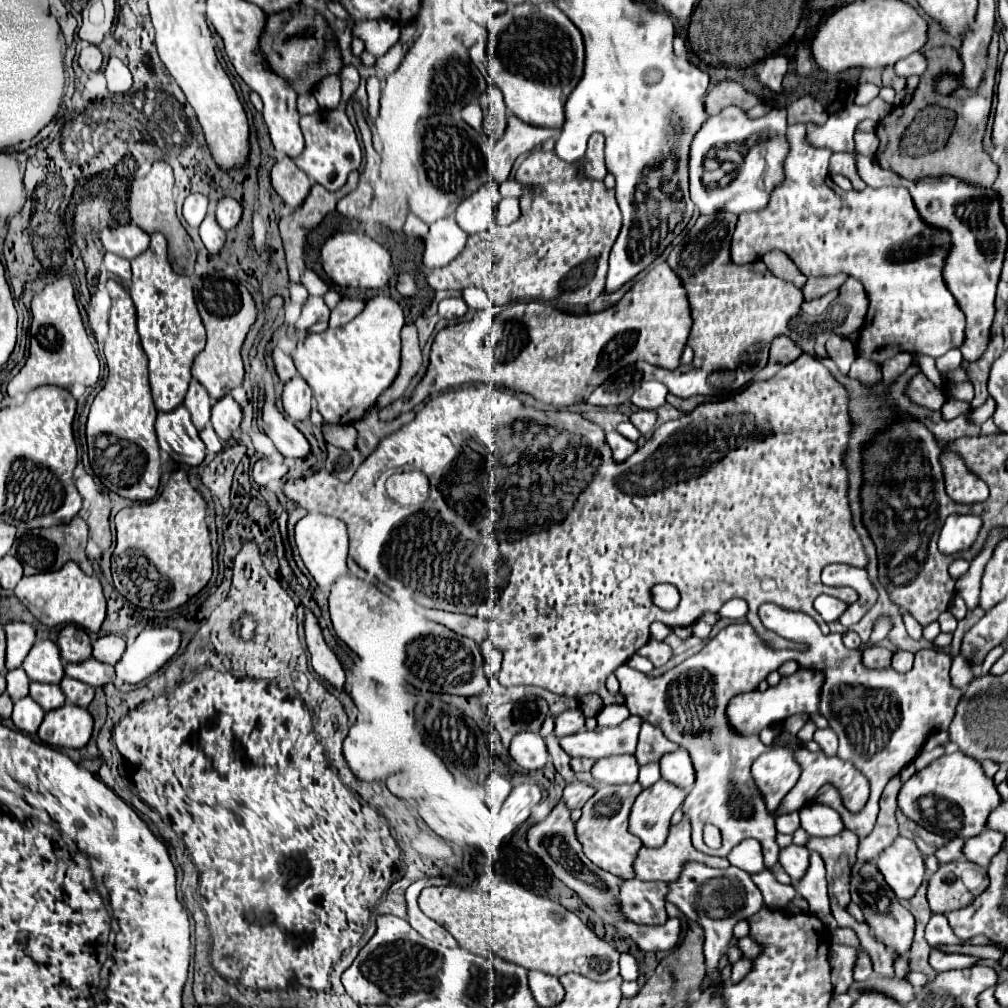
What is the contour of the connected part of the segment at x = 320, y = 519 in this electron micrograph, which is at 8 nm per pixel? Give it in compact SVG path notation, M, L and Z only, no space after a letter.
M311 512L303 516L295 524L295 542L301 560L305 562L309 574L315 578L321 590L327 590L341 574L347 572L347 526L339 518L325 516L319 512Z

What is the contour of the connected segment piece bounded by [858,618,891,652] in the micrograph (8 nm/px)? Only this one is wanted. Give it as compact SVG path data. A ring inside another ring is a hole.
M879 618L879 620L877 620L877 624L875 624L875 630L873 630L873 634L871 634L870 639L868 640L868 642L866 642L866 644L862 643L859 646L858 650L862 652L872 645L881 642L881 640L883 640L883 638L887 636L889 628L891 628L891 622L889 622L887 618Z

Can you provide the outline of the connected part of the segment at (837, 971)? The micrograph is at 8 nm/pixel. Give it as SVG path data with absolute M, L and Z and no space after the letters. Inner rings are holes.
M831 946L831 982L833 990L847 992L853 984L853 964L855 964L855 948L849 946Z

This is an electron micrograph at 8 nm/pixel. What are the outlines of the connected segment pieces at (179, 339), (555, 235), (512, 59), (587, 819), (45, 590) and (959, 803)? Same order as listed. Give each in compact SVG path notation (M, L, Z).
M151 234L151 246L131 260L133 284L129 294L137 308L137 332L143 350L149 358L149 382L155 408L171 412L183 404L187 386L191 382L191 362L205 346L205 328L197 312L193 286L187 276L173 272L167 260L167 240L163 234Z
M535 150L517 170L519 182L539 182L543 194L521 198L521 216L509 226L491 226L483 234L473 234L463 252L443 268L433 268L427 274L427 284L433 290L463 290L467 286L483 288L493 304L507 306L519 300L545 300L565 304L589 304L605 286L609 250L621 230L621 212L613 190L605 190L603 182L575 178L575 164L561 160L555 152Z
M531 2L509 6L505 14L491 18L487 28L489 28L489 44L487 44L487 58L485 58L487 76L503 92L509 112L513 112L519 120L533 126L563 128L565 102L583 76L585 46L579 28L555 4L535 6Z
M621 784L621 786L601 786L593 798L583 806L583 816L577 822L577 838L583 844L583 852L587 852L587 858L595 862L599 868L621 876L625 880L633 878L633 860L637 858L639 848L643 846L635 834L629 832L629 810L635 802L635 798L641 792L641 784Z
M67 562L57 572L41 572L35 576L23 576L15 588L15 596L25 608L45 626L75 624L87 632L97 634L105 620L105 596L97 576L87 576L75 562Z
M961 752L943 754L941 758L917 770L899 790L899 810L925 830L943 838L971 838L983 832L989 812L999 806L1001 796L991 778L983 774L981 764Z

